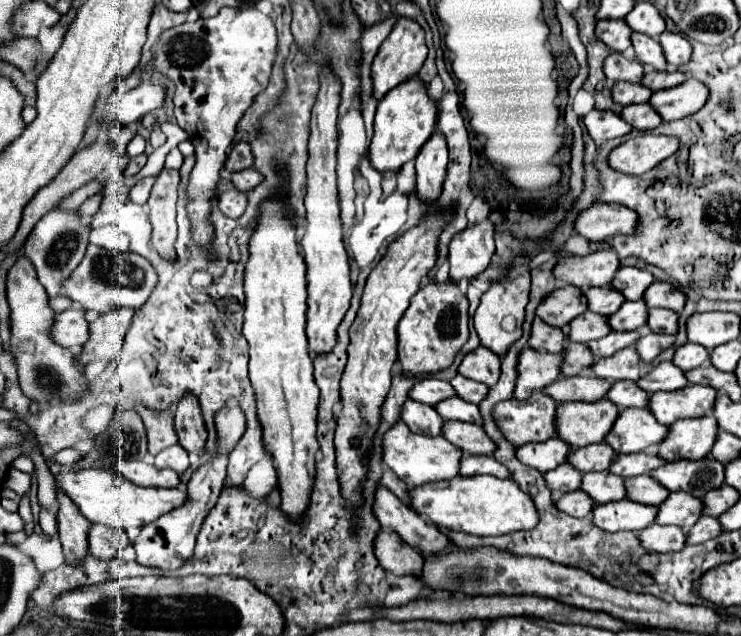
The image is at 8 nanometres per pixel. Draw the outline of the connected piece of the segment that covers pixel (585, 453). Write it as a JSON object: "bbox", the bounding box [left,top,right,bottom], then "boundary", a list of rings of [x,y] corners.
{"bbox":[567,443,617,473],"boundary":[[[593,443],[589,447],[573,449],[567,457],[567,461],[581,473],[605,471],[613,465],[613,459],[617,459],[617,453],[607,443]]]}

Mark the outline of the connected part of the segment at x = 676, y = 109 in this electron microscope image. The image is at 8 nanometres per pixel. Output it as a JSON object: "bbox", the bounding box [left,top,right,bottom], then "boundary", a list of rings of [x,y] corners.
{"bbox":[649,79,709,121],"boundary":[[[687,79],[669,91],[653,93],[649,103],[659,111],[663,121],[673,121],[699,111],[705,105],[705,99],[709,99],[709,89],[697,79]]]}

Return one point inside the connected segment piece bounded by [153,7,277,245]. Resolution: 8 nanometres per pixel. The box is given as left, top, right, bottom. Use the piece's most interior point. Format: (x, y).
(219, 65)

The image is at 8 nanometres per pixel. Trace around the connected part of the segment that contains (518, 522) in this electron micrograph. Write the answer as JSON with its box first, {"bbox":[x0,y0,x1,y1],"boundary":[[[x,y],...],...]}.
{"bbox":[411,475,537,535],"boundary":[[[459,475],[445,483],[413,487],[411,503],[419,515],[429,515],[437,527],[465,531],[469,535],[509,535],[537,525],[537,507],[533,507],[533,499],[529,499],[513,479],[497,479],[491,475]]]}

